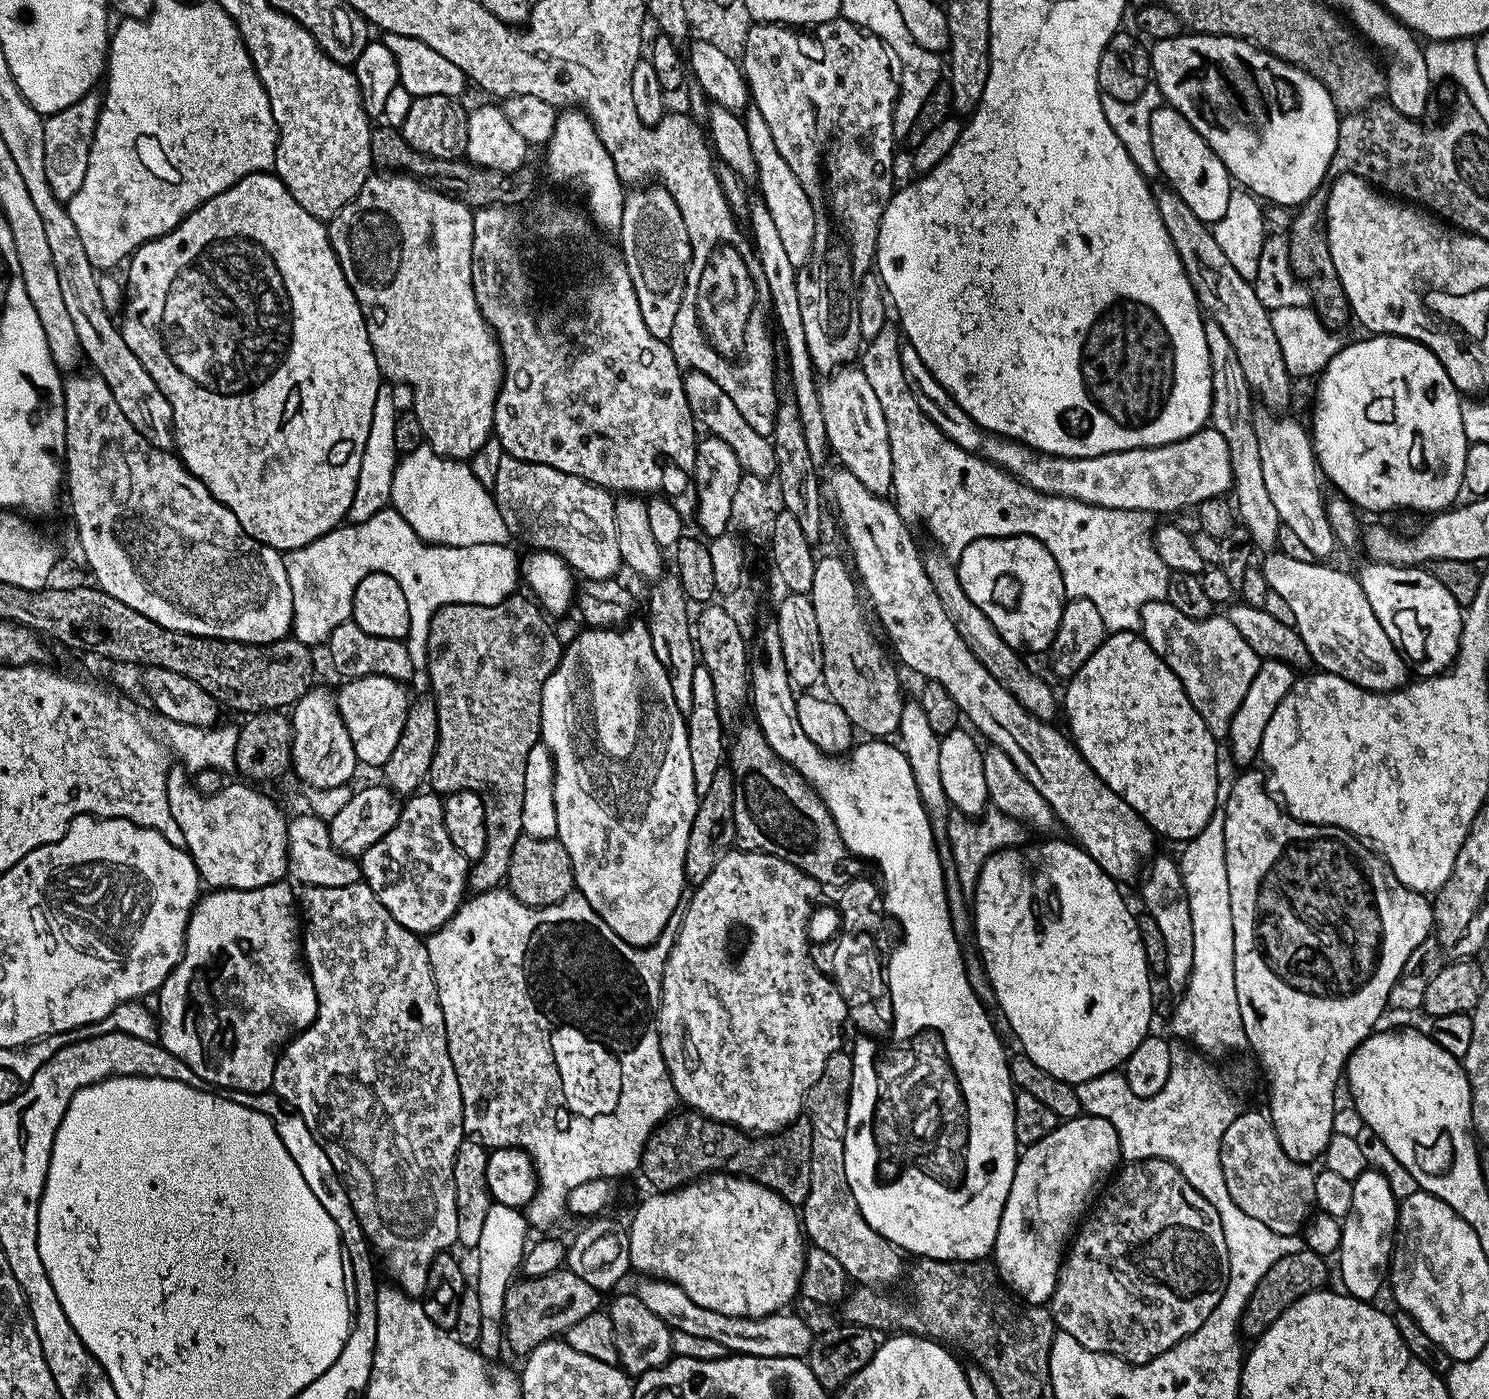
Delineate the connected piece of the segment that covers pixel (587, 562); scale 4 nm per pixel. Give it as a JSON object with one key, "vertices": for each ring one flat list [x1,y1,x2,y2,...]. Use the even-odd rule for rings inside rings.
{"vertices":[[505,454,499,463,498,482,494,489,496,498,496,505,502,514,502,522,506,522,508,527,509,537,521,540,524,544,532,544,533,549,543,550,545,552,552,552,555,556,562,557,568,563,568,567,572,569,573,573,583,575,583,579,587,580,601,580,606,581,613,579,617,575,616,571,621,571,622,561,620,559,620,551,618,550,618,530,616,529,616,505,614,503,613,493,606,488,599,488,596,484,591,484,589,480,578,478,574,474,566,474,562,470,554,470,554,466,546,466,545,464,535,464,534,462,526,462,519,460,513,456]]}

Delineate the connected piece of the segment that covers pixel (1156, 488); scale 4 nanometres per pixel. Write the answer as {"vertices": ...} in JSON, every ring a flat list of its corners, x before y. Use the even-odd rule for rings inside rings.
{"vertices":[[904,342,900,345,900,357,902,358,902,372,906,374,906,382,914,394,914,402,962,450,974,452,984,460,989,460,991,464,997,464,1003,472,1009,476,1015,476,1021,484,1030,486,1047,496,1065,496,1068,500,1081,500,1094,506,1103,508,1121,508,1127,512,1146,512,1157,514,1156,512,1176,512,1179,508,1195,509,1206,498,1224,496,1233,487,1232,467,1230,466,1230,446,1226,446,1226,438,1218,434,1218,430,1211,426,1205,426,1199,432,1190,434,1185,440,1170,442,1162,446,1153,448,1135,448,1134,450,1122,450,1121,452,1111,452,1101,456,1091,456,1090,458,1074,458,1073,456,1048,456,1045,452,1038,452,1034,448,1029,448,1027,444,1022,444,1018,440,1010,440,1007,436,998,436,984,429,972,421,970,414,954,402,954,398,944,387,926,370,922,358,918,358,918,350,914,346]]}

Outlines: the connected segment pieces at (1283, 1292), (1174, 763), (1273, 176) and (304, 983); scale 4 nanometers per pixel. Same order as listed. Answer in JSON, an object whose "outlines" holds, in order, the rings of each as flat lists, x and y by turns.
{"outlines":[[[1307,1247,1294,1254,1286,1254,1282,1258,1278,1258,1278,1262,1274,1262,1274,1266,1270,1266,1270,1270,1266,1270,1266,1274,1262,1274,1262,1282,1258,1282,1258,1286,1254,1286,1254,1294,1250,1294,1250,1298,1246,1302,1240,1319,1241,1333,1249,1338,1261,1336,1289,1306,1298,1302,1298,1298,1311,1292,1321,1291,1327,1285,1324,1284,1328,1280,1327,1263,1329,1261,1325,1257,1312,1252]],[[1136,632,1111,633,1067,684,1064,696,1062,692,1062,712,1068,715,1067,731,1094,774,1098,774,1098,778,1102,778,1102,782,1118,794,1118,798,1125,800,1151,826,1157,837,1187,842,1202,834,1206,822,1210,822,1210,814,1214,814,1218,807,1218,740,1210,734,1198,710,1194,710,1174,670,1162,662,1143,635]],[[1181,34,1174,38,1155,41,1150,52,1150,72,1154,77,1155,84,1160,88,1161,97,1170,102,1171,107,1177,108,1186,118,1186,122,1190,122,1190,126,1194,126,1194,130,1198,130,1198,134,1202,134,1202,138,1208,143,1210,150,1214,150,1214,154,1218,154,1218,158,1226,166,1228,175,1241,189,1251,192,1261,201,1272,200,1268,202,1276,206,1299,206,1314,194,1320,184,1325,183,1328,167,1334,156,1334,150,1338,146,1338,130,1342,116,1336,103,1330,98,1328,88,1322,86,1322,82,1318,82,1318,78,1302,71,1297,64,1286,62,1248,40,1235,40,1233,36]],[[281,882,255,888,254,890,221,888,201,895,188,919,188,929,184,935,184,953,180,955,180,961,176,963,176,969,168,975,166,982,160,987,158,993,158,999,160,999,160,1012,158,1008,159,1043,163,1044,165,1050,170,1054,174,1054,174,1058,178,1058,183,1062,185,1069,191,1075,193,1072,197,1076,197,1078,195,1077,197,1081,205,1080,205,1082,200,1082,211,1086,213,1089,228,1090,224,1088,232,1088,231,1091,233,1093,267,1093,272,1086,276,1058,280,1055,284,1045,293,1036,305,1032,307,1028,315,1023,319,1015,318,998,314,990,314,982,312,981,312,976,308,973,308,966,302,951,302,920,298,915,298,896,295,891,292,893,291,887,293,888,291,883]]]}

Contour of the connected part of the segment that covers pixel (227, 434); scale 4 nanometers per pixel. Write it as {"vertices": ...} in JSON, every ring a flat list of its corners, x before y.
{"vertices":[[271,171,255,172,239,180,232,188,226,189,222,194,210,198,205,204,195,208,180,225,173,228,165,236,159,236,157,240,147,240,144,245,132,253,127,261,127,268,126,303,122,308,124,320,122,319,120,324,120,333,126,338,126,346,130,346,130,350,134,350,134,354,138,354,138,362,142,362,142,366,146,366,146,374,150,374,150,378,154,378,158,390,162,390,162,394,166,394,166,398,170,402,172,407,174,448,185,468,194,473,207,486,215,500,222,502,236,515,242,530,246,530,246,534,250,534,253,540,257,540,259,544,275,548,281,554,298,550,302,546,322,538,327,532,331,532,333,528,341,527,345,523,351,503,354,502,355,487,358,485,358,474,362,467,362,454,364,449,366,449,371,419,374,417,375,399,378,397,378,390,382,385,382,377,380,367,376,365,376,355,372,349,372,343,366,334,366,322,360,309,360,303,356,301,354,290,350,290,350,286,346,282,346,274,342,274,342,266,334,254,332,243,328,237,327,223,314,218,314,214,306,214,306,210,302,210,302,206,298,206,298,202,294,202,290,190,286,190,286,186,282,183,279,176]]}

